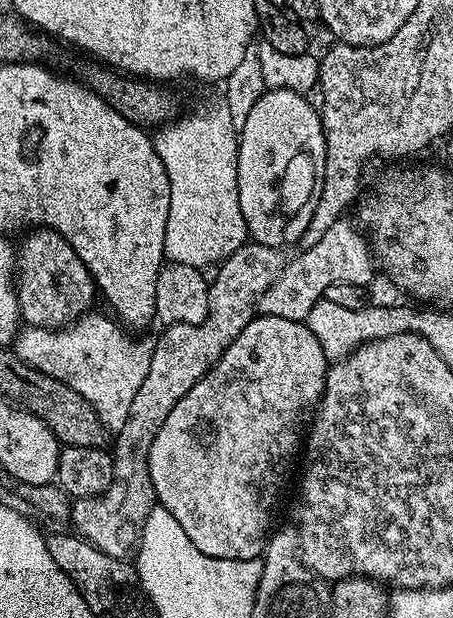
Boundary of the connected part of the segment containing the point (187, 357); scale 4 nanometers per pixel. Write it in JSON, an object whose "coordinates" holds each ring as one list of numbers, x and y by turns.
{"coordinates":[[253,240,247,241,232,256,217,267,218,275,209,283,210,295,208,296,208,316,198,326,192,324,180,324,175,322,165,327,159,338,154,342,154,351,151,356,151,368,144,379,136,396,132,397,131,408,128,410,128,418,124,426,118,430,112,442,114,455,114,475,112,484,101,496,96,498,79,498,72,506,73,529,86,541,91,542,100,552,104,552,113,558,125,559,126,553,133,551,138,546,144,532,144,524,148,520,148,512,156,505,154,497,154,485,148,468,148,458,152,448,152,440,156,432,168,420,168,412,176,408,176,404,182,398,189,395,190,390,203,376,209,372,215,364,224,356,226,349,244,332,246,325,255,318,255,310,258,302,268,292,268,288,278,279,280,272,286,267,287,259,282,258,283,251,276,246,265,246]]}

